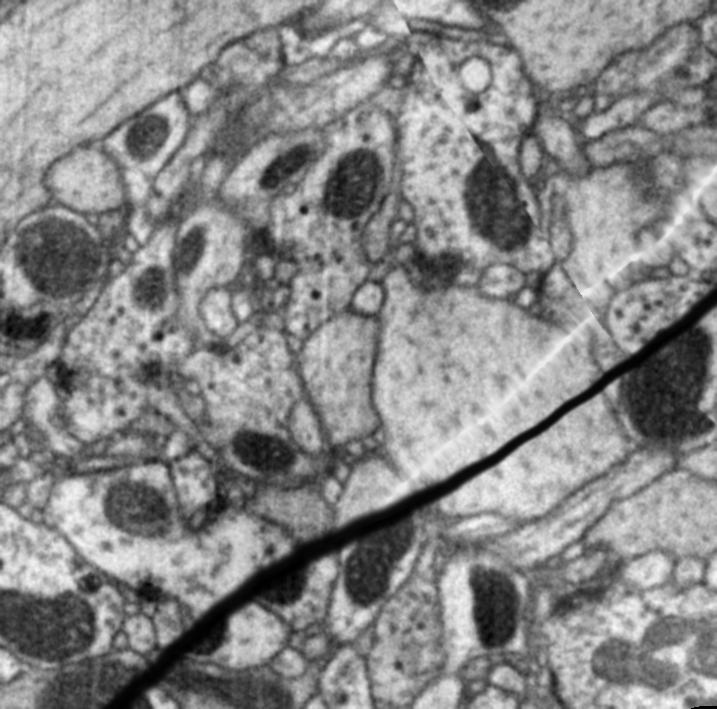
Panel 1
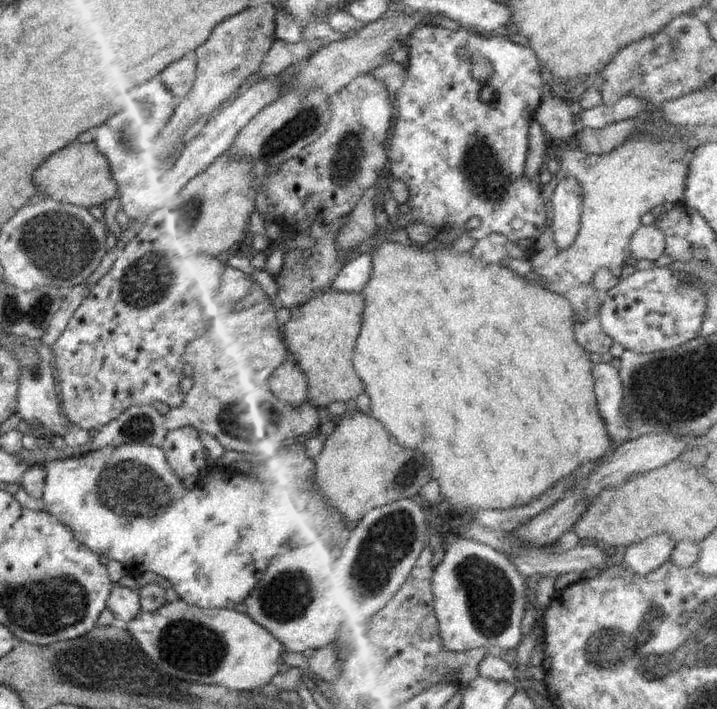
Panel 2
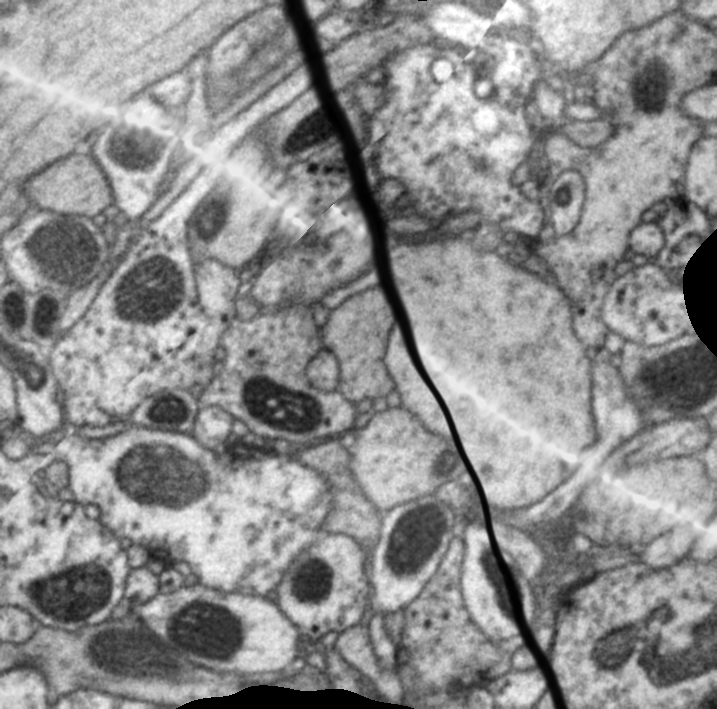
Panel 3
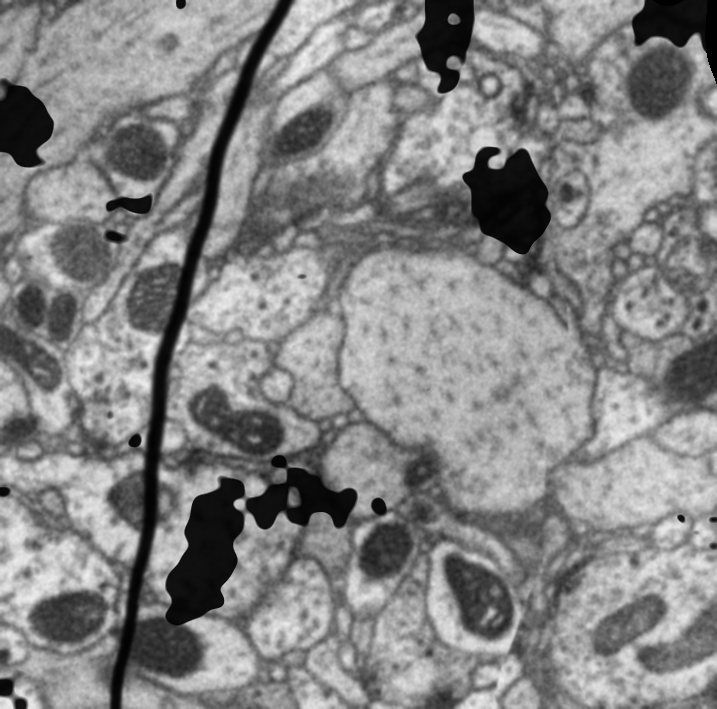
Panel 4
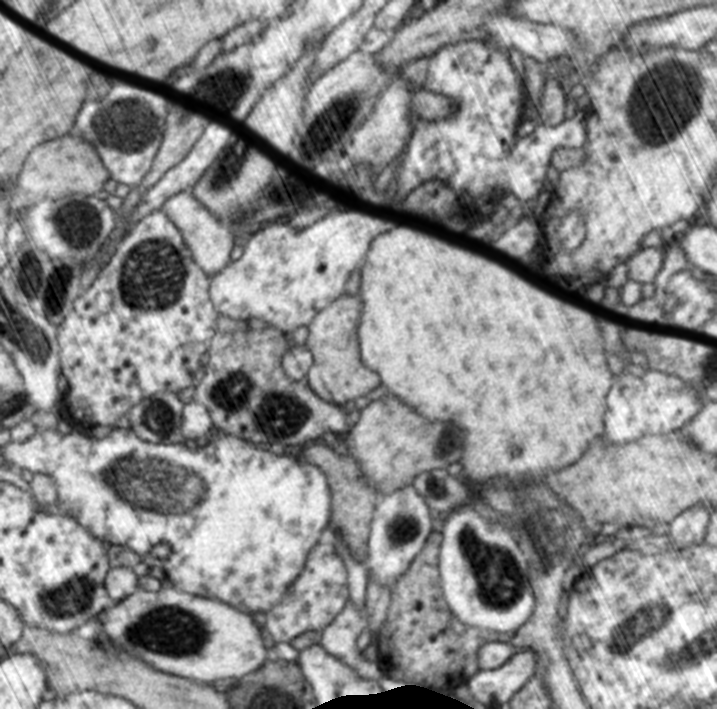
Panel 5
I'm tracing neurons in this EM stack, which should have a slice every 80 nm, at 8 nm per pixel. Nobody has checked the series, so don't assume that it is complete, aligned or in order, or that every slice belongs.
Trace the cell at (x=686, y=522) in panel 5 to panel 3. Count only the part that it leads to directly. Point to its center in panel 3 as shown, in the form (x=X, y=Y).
(x=663, y=552)

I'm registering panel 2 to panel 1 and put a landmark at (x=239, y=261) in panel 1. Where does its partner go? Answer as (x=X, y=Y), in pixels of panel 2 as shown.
(x=229, y=236)

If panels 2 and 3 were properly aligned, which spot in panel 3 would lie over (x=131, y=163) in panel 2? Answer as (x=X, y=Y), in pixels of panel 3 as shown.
(x=132, y=169)

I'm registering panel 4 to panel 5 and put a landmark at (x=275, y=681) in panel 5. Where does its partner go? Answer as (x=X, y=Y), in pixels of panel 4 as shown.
(x=264, y=696)

